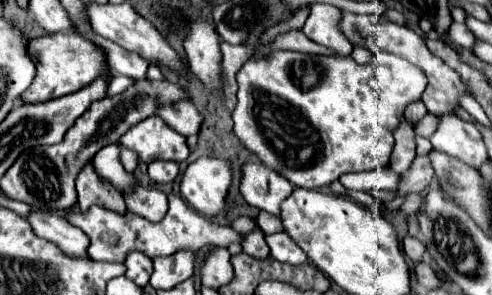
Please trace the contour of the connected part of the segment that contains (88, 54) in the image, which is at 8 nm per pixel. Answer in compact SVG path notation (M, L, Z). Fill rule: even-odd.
M76 31L68 33L56 33L56 35L44 35L40 39L30 41L30 47L36 47L38 51L38 73L32 85L24 93L24 101L28 103L44 103L56 97L64 97L68 93L80 91L84 85L90 85L98 77L108 77L110 67L106 63L106 55L102 47L88 41Z

